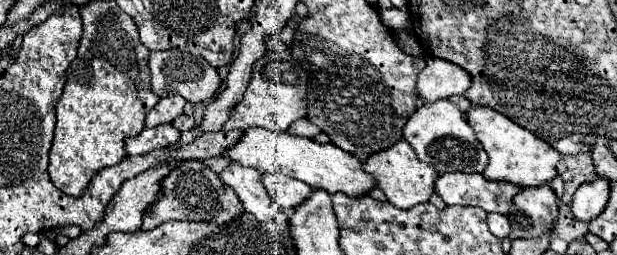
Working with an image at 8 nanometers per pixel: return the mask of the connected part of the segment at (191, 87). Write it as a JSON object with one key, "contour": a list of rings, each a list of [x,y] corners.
{"contour":[[[156,51],[156,53],[150,53],[148,61],[150,61],[150,73],[152,73],[152,93],[156,93],[158,97],[168,97],[178,93],[188,103],[202,103],[212,99],[222,85],[218,71],[198,55],[180,53],[180,51]]]}

